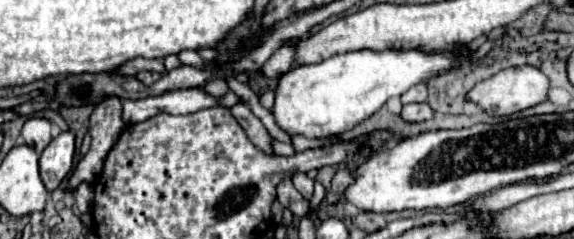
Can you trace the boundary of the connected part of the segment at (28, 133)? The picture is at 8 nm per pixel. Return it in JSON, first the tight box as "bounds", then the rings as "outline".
{"bounds":[22,117,52,153],"outline":[[[30,117],[24,127],[22,127],[22,137],[26,141],[26,145],[34,147],[36,153],[42,153],[46,149],[46,145],[52,141],[50,137],[50,121],[44,117]]]}

